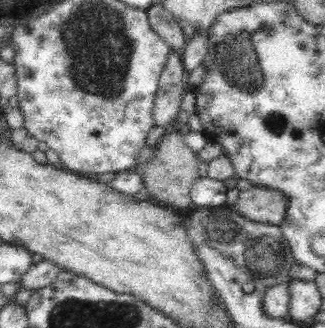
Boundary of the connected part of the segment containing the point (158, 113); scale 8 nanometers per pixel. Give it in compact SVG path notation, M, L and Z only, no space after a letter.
M172 51L159 77L159 87L152 107L152 127L168 128L172 119L181 111L181 101L186 92L186 77L181 53Z

